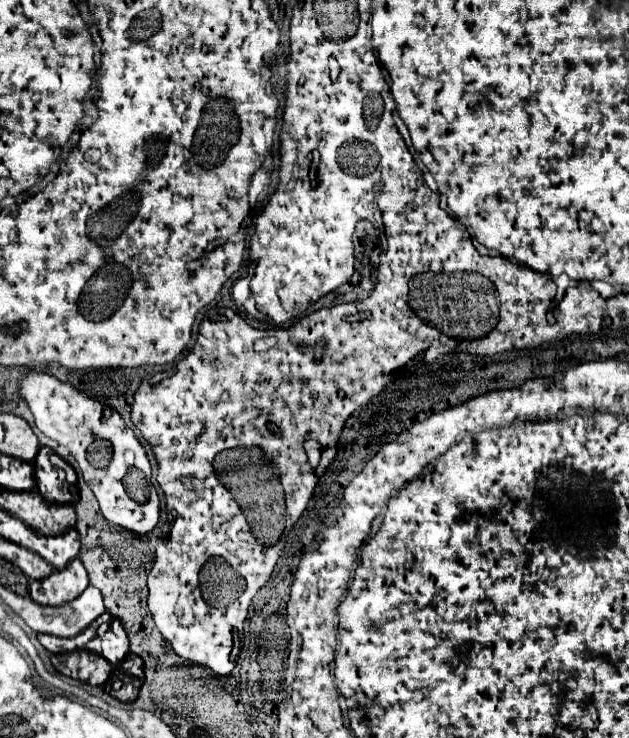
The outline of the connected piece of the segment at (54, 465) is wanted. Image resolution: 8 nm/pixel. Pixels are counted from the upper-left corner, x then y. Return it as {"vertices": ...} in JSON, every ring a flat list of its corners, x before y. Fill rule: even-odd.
{"vertices":[[41,448,39,456,35,458,35,480,39,482,37,490,45,500,49,500,49,502,61,500,55,504,63,504,63,500,67,500,69,504,75,504,77,492,75,492,75,496,73,496,73,492,67,492,69,488,73,488,75,476,77,476,75,470,63,458,59,458,49,448]]}

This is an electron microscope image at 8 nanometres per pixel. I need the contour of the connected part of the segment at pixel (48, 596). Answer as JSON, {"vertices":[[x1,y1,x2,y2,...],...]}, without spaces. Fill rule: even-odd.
{"vertices":[[75,558,63,570,55,570,51,576,31,582,29,594,33,602,39,602,43,606,61,606,75,600,87,586,87,572,81,560]]}

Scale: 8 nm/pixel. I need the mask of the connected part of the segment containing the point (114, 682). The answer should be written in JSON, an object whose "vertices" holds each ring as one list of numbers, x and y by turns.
{"vertices":[[129,654,123,662,111,668,111,676,103,684,103,690,121,702,133,702,143,686,143,680,143,660]]}

